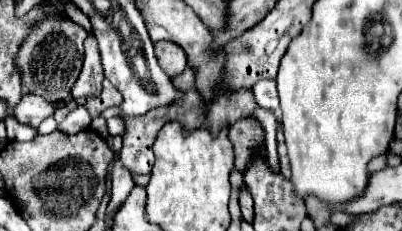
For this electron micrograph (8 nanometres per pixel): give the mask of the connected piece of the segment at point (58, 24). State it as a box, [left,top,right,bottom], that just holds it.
[17,21,87,101]

